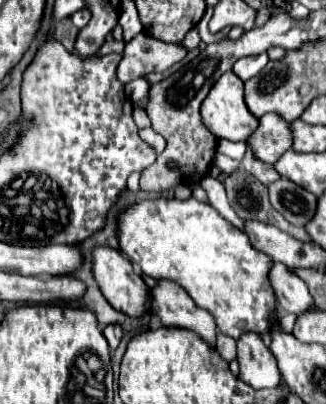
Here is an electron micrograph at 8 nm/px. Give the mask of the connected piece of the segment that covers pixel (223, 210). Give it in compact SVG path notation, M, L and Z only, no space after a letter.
M203 179L201 181L201 187L207 191L209 195L209 203L239 231L245 233L245 223L235 215L235 211L231 209L229 201L227 201L227 195L225 195L225 187L217 181L217 179Z

